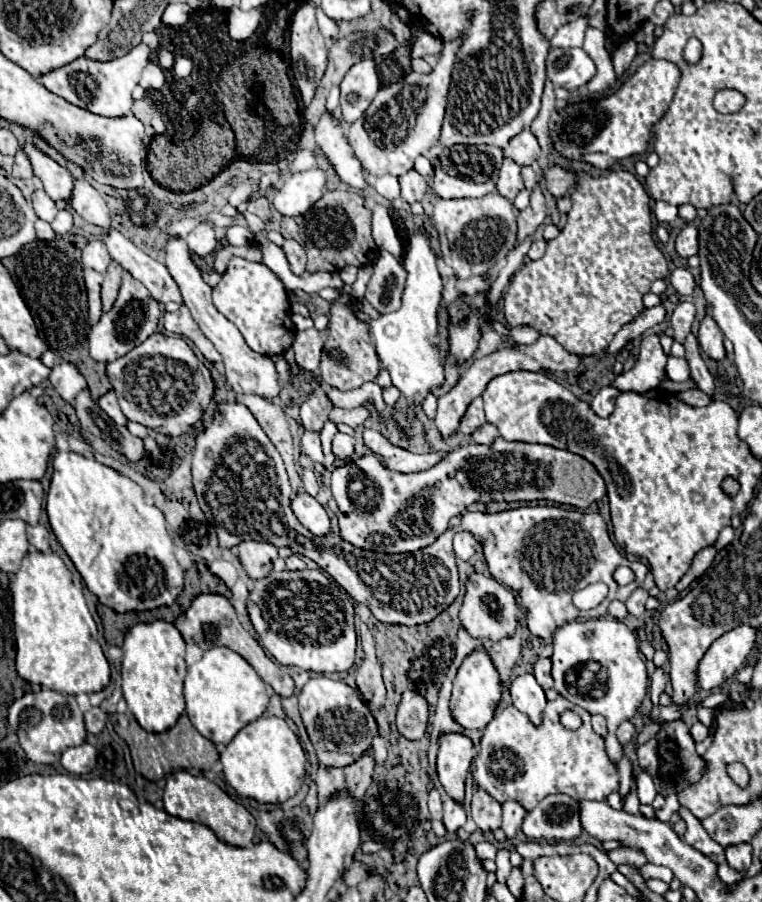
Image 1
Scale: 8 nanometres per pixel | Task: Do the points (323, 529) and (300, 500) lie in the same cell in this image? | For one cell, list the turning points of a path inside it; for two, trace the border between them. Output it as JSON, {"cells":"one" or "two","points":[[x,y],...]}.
{"cells":"one","points":[[303,511]]}

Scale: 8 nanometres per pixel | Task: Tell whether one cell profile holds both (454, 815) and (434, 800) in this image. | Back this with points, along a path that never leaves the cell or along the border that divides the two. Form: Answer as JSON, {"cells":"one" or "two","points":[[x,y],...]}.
{"cells":"two","points":[[442,796],[444,809],[442,821]]}

